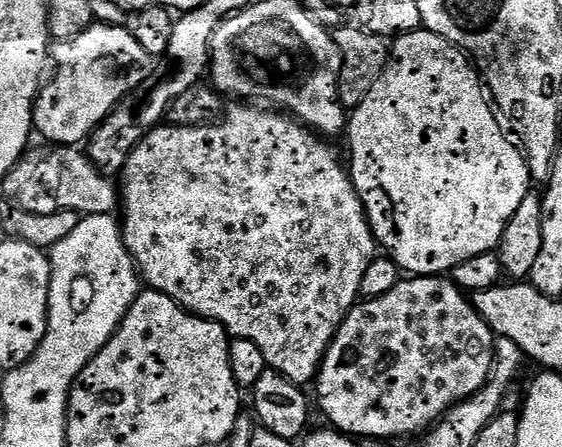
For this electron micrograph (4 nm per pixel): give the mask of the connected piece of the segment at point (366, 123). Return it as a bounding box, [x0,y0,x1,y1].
[348,28,532,276]

